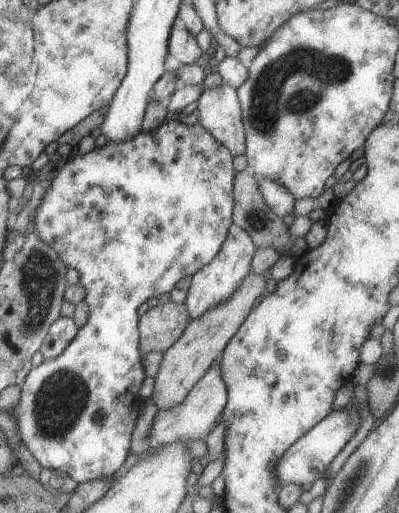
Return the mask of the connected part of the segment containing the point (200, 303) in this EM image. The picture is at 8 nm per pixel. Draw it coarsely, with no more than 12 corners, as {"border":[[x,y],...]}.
{"border":[[236,223],[216,258],[192,275],[192,319],[229,299],[257,246]]}

